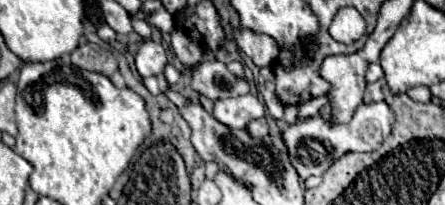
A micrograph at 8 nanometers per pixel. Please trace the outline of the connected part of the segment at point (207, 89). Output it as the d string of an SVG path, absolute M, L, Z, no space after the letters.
M205 60L195 66L191 70L191 86L211 100L243 96L249 92L249 82L233 76L225 64L217 60Z

